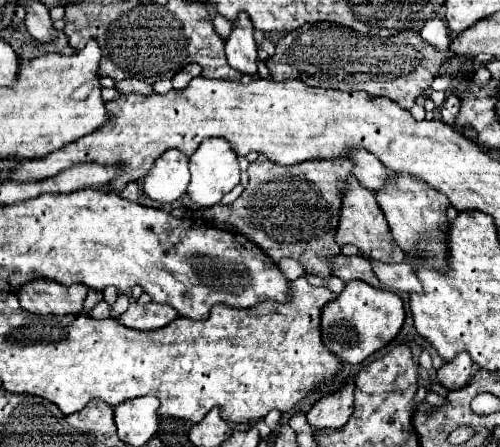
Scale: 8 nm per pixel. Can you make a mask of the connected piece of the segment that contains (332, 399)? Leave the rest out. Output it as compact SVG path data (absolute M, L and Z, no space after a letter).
M353 383L317 401L307 413L307 421L315 431L341 429L353 413Z

